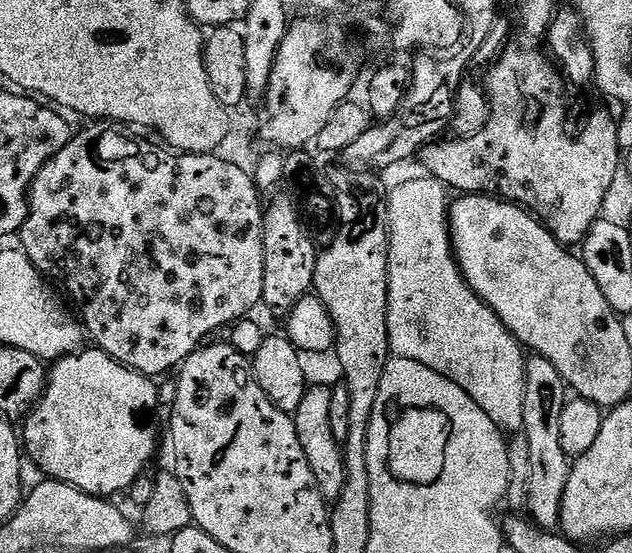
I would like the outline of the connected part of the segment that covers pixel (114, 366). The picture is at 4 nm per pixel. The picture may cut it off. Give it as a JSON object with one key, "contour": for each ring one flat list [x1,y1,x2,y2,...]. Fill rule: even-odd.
{"contour":[[83,349,76,355,65,355,49,368,46,392,42,394,42,400,34,406,33,411,24,420,26,428,21,428,20,435,24,440,25,454,42,470,43,476,58,479,89,495,114,497,117,491,125,492,145,472,142,470,149,465,150,458,153,457,154,450,158,447,158,387,154,383,157,382,151,376,142,375,132,370,131,367,125,367,123,363,116,362,108,353,97,349]]}

